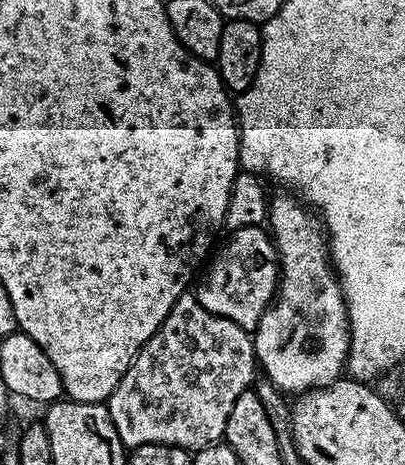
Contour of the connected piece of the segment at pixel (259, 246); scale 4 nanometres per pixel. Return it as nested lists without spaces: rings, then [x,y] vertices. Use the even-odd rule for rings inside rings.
[[[261,226],[238,228],[228,237],[216,257],[211,258],[210,269],[194,295],[211,314],[228,318],[248,332],[253,332],[275,300],[279,288],[279,257],[275,242]]]

